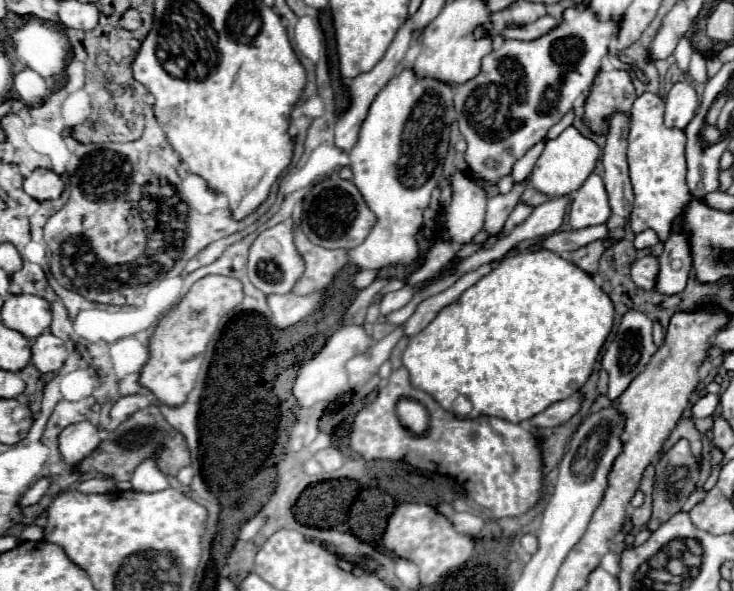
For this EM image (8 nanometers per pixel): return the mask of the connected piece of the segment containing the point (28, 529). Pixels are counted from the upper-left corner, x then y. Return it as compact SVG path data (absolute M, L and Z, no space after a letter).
M26 525L22 529L22 539L24 541L40 541L44 537L44 529L38 525Z

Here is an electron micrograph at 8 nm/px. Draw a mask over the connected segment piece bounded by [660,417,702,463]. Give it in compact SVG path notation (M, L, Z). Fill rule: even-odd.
M682 417L682 419L678 421L676 429L674 429L674 431L670 433L670 437L666 439L664 449L660 451L660 455L666 453L666 451L668 451L676 441L680 441L680 439L688 439L688 441L690 441L690 447L692 447L692 453L694 453L696 461L702 463L702 435L698 433L698 429L694 427L694 423L692 423L690 417Z

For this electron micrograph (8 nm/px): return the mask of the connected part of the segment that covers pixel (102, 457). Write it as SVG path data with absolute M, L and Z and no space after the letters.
M150 405L146 409L136 411L130 419L126 419L124 423L120 423L116 429L116 445L114 445L114 435L108 435L86 459L82 459L74 471L80 473L102 473L106 477L114 477L114 481L128 481L134 473L134 469L154 453L156 443L164 443L166 451L162 453L162 471L166 475L176 475L182 467L190 465L190 455L188 455L188 445L184 443L184 437L174 431L166 419L162 417L160 409L156 405Z

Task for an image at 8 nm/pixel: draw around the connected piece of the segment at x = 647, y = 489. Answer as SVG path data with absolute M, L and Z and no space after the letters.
M648 465L640 483L640 489L644 491L644 495L652 495L654 491L654 465Z

